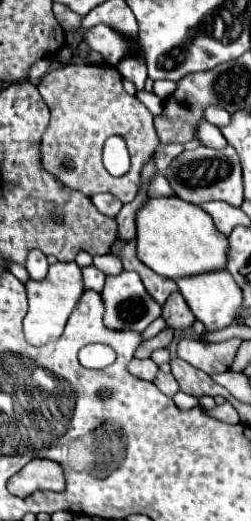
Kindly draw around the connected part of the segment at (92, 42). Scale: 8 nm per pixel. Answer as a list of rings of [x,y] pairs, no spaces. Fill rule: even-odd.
[[[98,24],[92,30],[84,32],[80,36],[80,40],[86,42],[92,50],[100,52],[104,56],[104,60],[112,66],[116,66],[132,48],[130,42],[126,42],[120,34],[116,34],[112,28],[104,26],[104,24]]]

